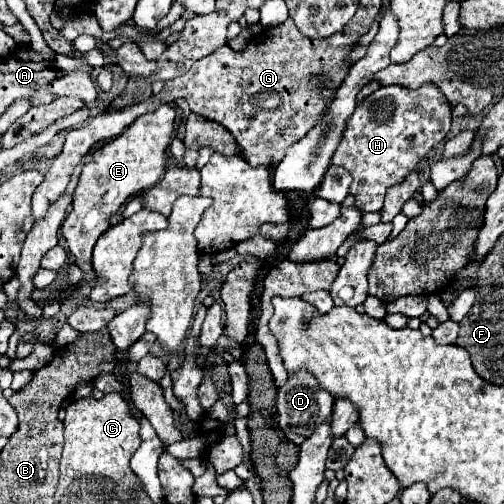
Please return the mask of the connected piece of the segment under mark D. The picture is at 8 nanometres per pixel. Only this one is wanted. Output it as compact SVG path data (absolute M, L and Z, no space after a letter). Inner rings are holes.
M297 372L297 376L289 376L287 382L277 392L277 412L279 412L279 428L283 434L297 446L301 446L315 430L321 426L329 414L333 412L333 396L323 388L317 388L317 380L309 376L309 372Z

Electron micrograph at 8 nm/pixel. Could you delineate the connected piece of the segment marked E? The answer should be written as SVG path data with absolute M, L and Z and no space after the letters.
M161 104L155 112L139 116L125 132L91 152L91 160L83 164L79 186L73 198L73 210L63 222L63 236L69 244L69 252L75 256L75 264L85 272L85 280L93 280L91 252L97 238L111 226L111 216L121 210L127 198L151 188L161 176L167 164L167 148L173 138L175 110L169 104Z

